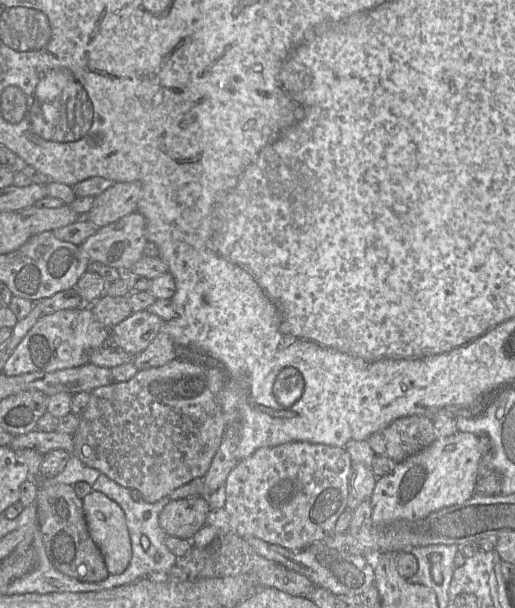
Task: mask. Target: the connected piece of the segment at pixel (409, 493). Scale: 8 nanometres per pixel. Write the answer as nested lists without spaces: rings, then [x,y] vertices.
[[[458,431],[454,435],[437,438],[427,448],[397,463],[390,474],[377,478],[370,498],[373,524],[382,526],[400,520],[420,519],[441,508],[467,501],[476,493],[479,477],[495,470],[493,457],[494,447],[487,436]]]

